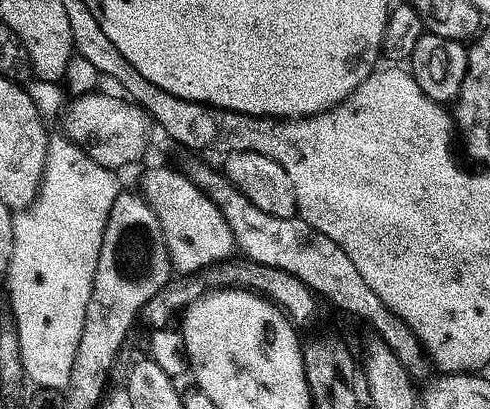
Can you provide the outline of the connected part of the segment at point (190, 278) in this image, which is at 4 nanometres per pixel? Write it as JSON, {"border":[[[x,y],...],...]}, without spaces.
{"border":[[[244,256],[234,257],[227,262],[220,262],[214,266],[203,268],[198,274],[183,274],[174,277],[172,282],[168,282],[163,288],[163,292],[156,294],[145,306],[145,311],[140,316],[142,323],[146,322],[150,326],[150,331],[170,329],[173,317],[180,315],[189,309],[191,304],[195,304],[212,290],[222,290],[225,287],[248,288],[254,294],[259,294],[263,298],[275,303],[280,310],[285,311],[289,316],[290,322],[298,327],[304,328],[309,321],[317,314],[318,295],[310,290],[303,280],[291,276],[291,272],[279,272],[279,268],[267,268],[260,266],[257,262],[250,262]]]}

